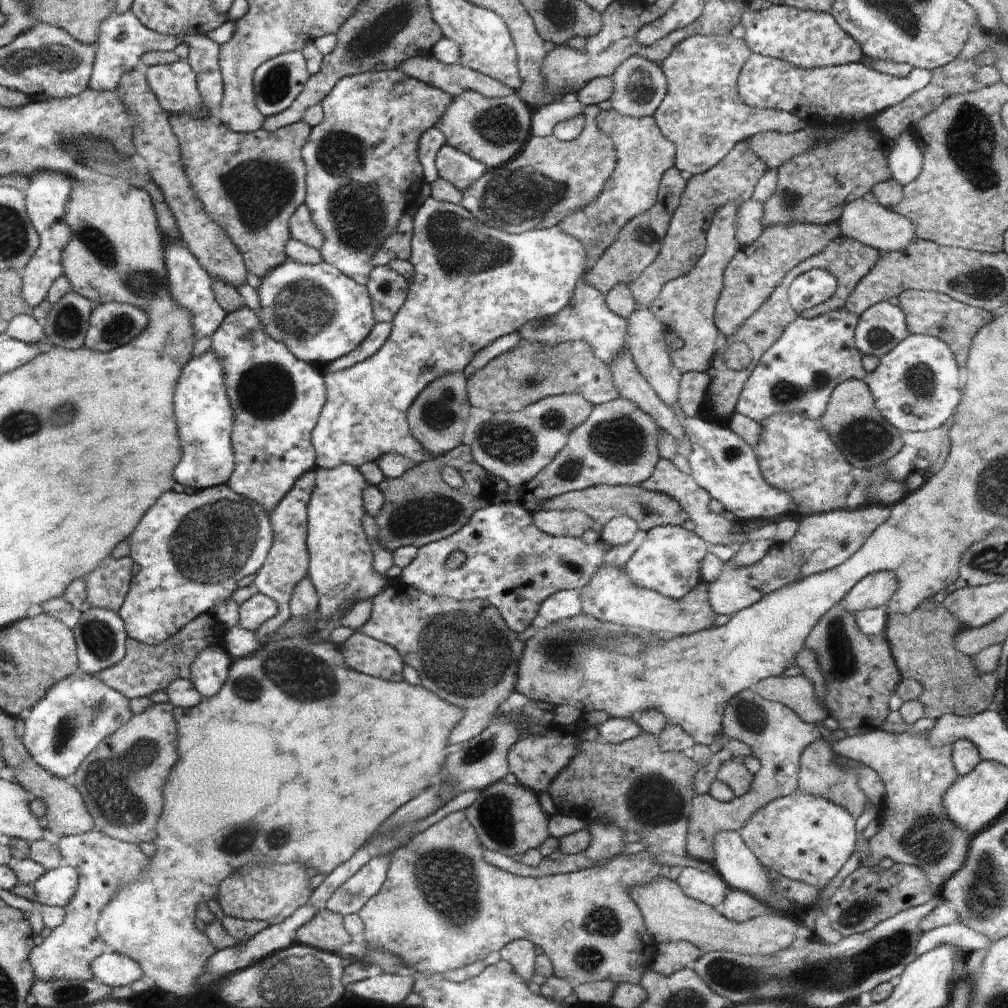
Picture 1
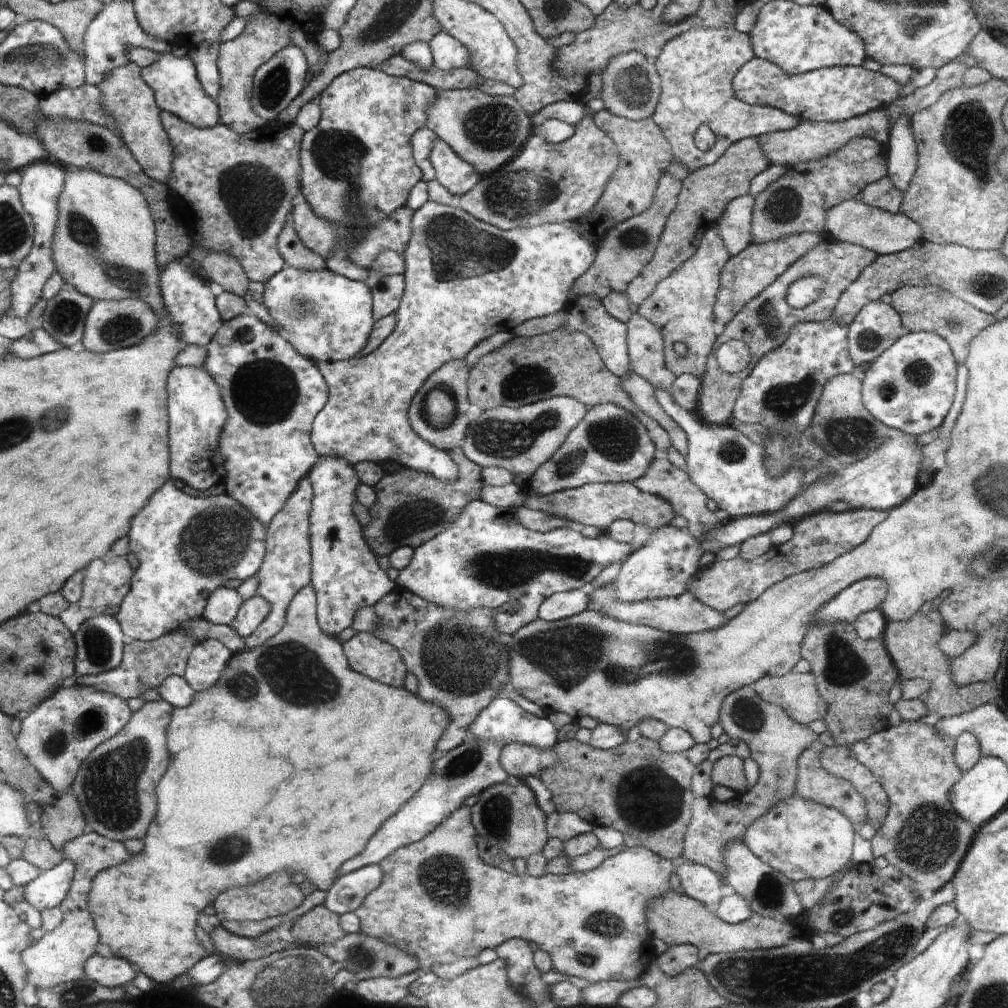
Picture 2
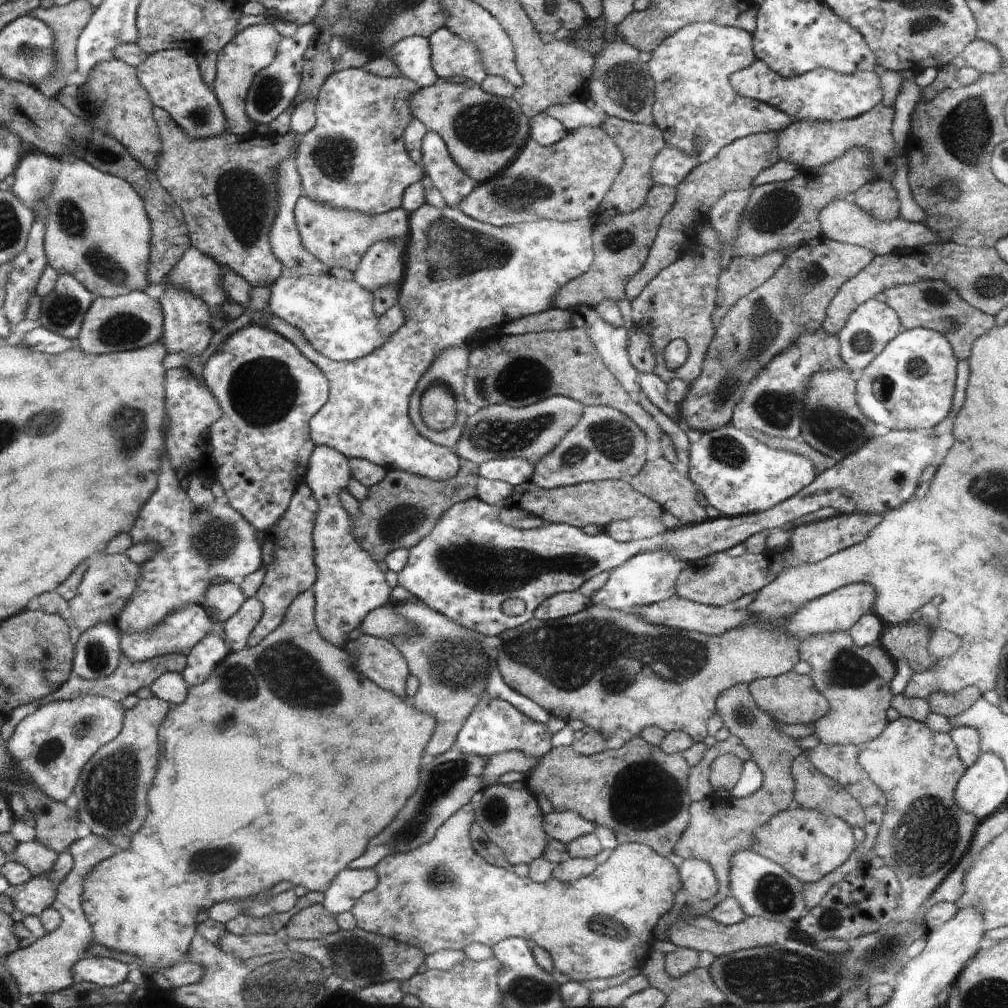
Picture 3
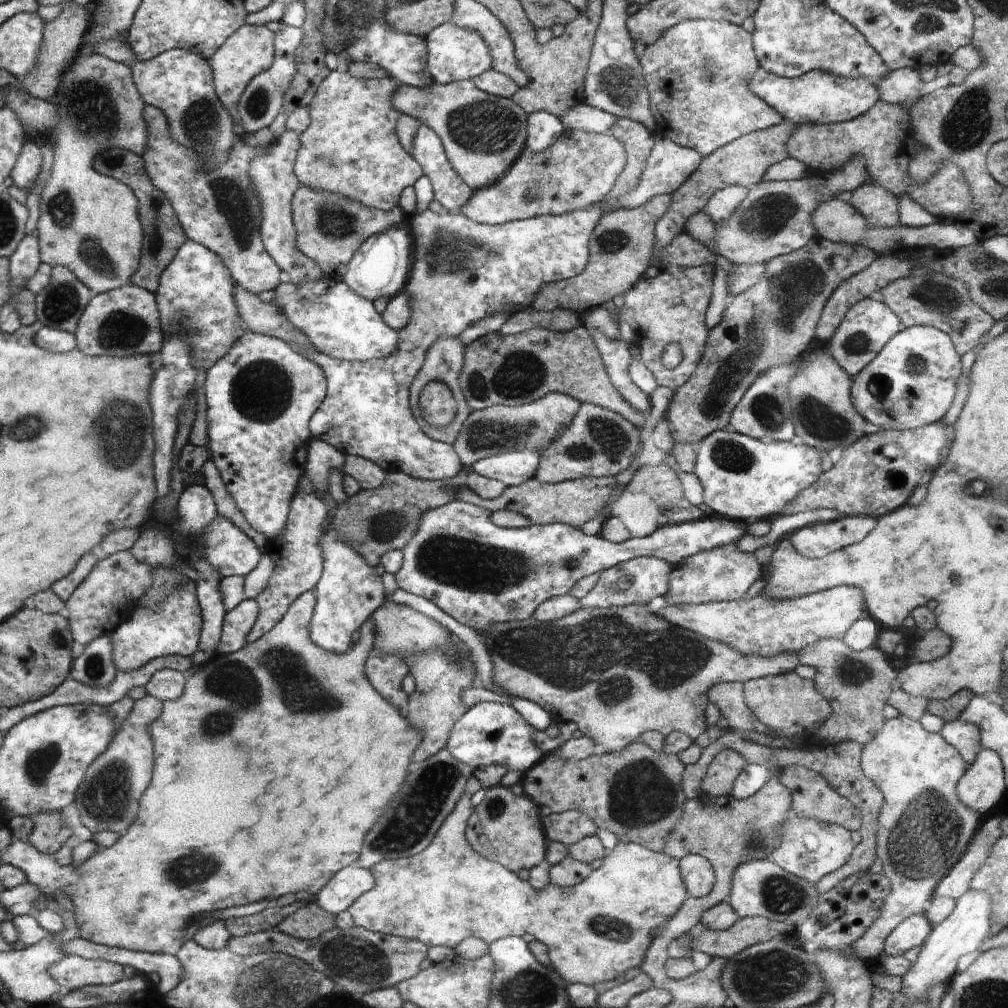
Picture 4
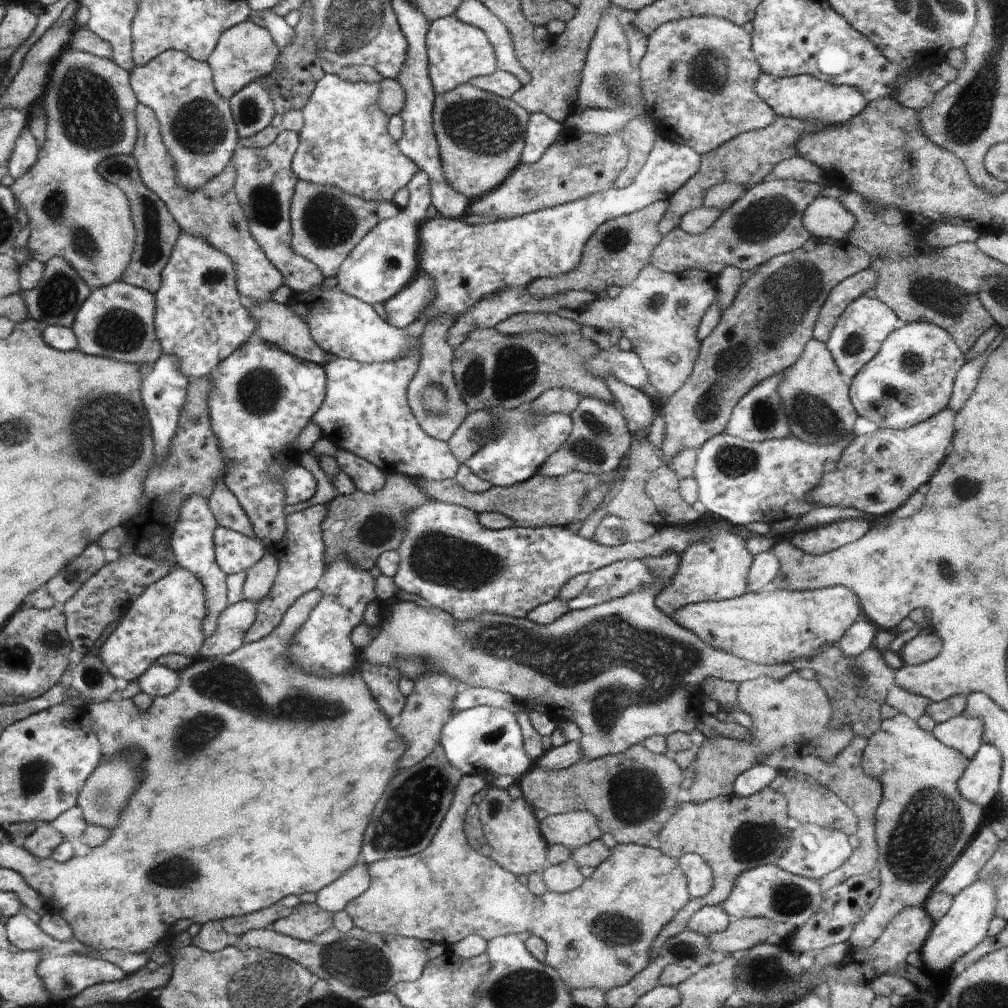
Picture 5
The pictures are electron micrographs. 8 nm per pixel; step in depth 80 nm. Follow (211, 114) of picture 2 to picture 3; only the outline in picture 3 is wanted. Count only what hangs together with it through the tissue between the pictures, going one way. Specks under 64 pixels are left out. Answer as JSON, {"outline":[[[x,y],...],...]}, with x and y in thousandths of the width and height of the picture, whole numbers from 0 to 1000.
{"outline":[[[163,49],[151,53],[140,64],[135,66],[139,83],[146,89],[153,104],[167,110],[172,118],[192,137],[216,136],[224,132],[226,125],[221,106],[215,97],[211,87],[208,87],[201,78],[194,56],[185,49]]]}

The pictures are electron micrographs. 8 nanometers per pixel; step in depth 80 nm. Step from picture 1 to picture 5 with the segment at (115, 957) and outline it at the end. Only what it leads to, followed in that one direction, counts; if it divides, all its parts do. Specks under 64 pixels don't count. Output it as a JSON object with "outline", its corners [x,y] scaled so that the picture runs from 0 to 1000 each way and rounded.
{"outline":[[[78,946],[43,950],[38,968],[56,990],[75,990],[79,984],[98,975],[122,972],[125,966],[111,954]]]}

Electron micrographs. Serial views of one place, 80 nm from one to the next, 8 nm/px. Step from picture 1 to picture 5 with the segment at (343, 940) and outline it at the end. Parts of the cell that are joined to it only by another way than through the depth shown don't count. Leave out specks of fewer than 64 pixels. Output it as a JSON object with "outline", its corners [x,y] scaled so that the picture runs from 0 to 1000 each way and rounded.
{"outline":[[[297,896],[286,909],[274,913],[269,922],[298,934],[308,934],[315,927],[330,921],[330,910],[330,906],[319,903],[315,897]]]}

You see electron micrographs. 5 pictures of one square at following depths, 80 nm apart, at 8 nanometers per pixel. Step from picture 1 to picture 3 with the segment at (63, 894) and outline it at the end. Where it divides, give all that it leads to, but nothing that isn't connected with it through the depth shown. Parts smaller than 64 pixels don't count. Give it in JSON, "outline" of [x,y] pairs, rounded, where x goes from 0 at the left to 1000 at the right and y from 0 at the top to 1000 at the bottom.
{"outline":[[[68,845],[59,847],[54,865],[33,869],[27,876],[10,879],[6,887],[10,889],[16,903],[39,910],[54,895],[59,875],[65,871],[72,859]]]}

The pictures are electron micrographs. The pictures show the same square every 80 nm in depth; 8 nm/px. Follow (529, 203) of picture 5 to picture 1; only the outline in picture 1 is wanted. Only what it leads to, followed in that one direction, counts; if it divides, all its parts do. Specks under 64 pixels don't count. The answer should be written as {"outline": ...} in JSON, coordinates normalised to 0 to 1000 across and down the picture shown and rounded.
{"outline":[[[593,104],[580,105],[580,124],[575,135],[569,139],[557,140],[550,134],[527,134],[518,151],[507,160],[492,168],[484,168],[466,187],[460,188],[455,203],[482,224],[512,232],[528,227],[545,227],[564,215],[571,207],[583,204],[597,190],[612,164],[612,147],[607,138],[593,126],[592,115],[595,110]]]}

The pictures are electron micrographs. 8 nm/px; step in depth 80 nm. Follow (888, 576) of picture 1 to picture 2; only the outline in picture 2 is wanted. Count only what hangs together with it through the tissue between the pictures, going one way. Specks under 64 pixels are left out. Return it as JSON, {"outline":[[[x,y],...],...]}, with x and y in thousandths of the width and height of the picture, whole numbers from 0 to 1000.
{"outline":[[[860,573],[840,581],[808,611],[810,616],[845,618],[855,608],[871,603],[879,593],[879,577],[875,573]]]}

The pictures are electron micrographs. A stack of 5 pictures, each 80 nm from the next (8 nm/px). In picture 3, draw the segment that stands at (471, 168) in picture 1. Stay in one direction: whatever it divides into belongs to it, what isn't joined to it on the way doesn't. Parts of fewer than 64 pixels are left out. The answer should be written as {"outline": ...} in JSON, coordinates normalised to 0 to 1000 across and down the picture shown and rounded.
{"outline":[[[425,130],[421,134],[418,152],[423,175],[429,177],[444,202],[455,201],[471,188],[474,182],[448,157],[436,133]]]}

